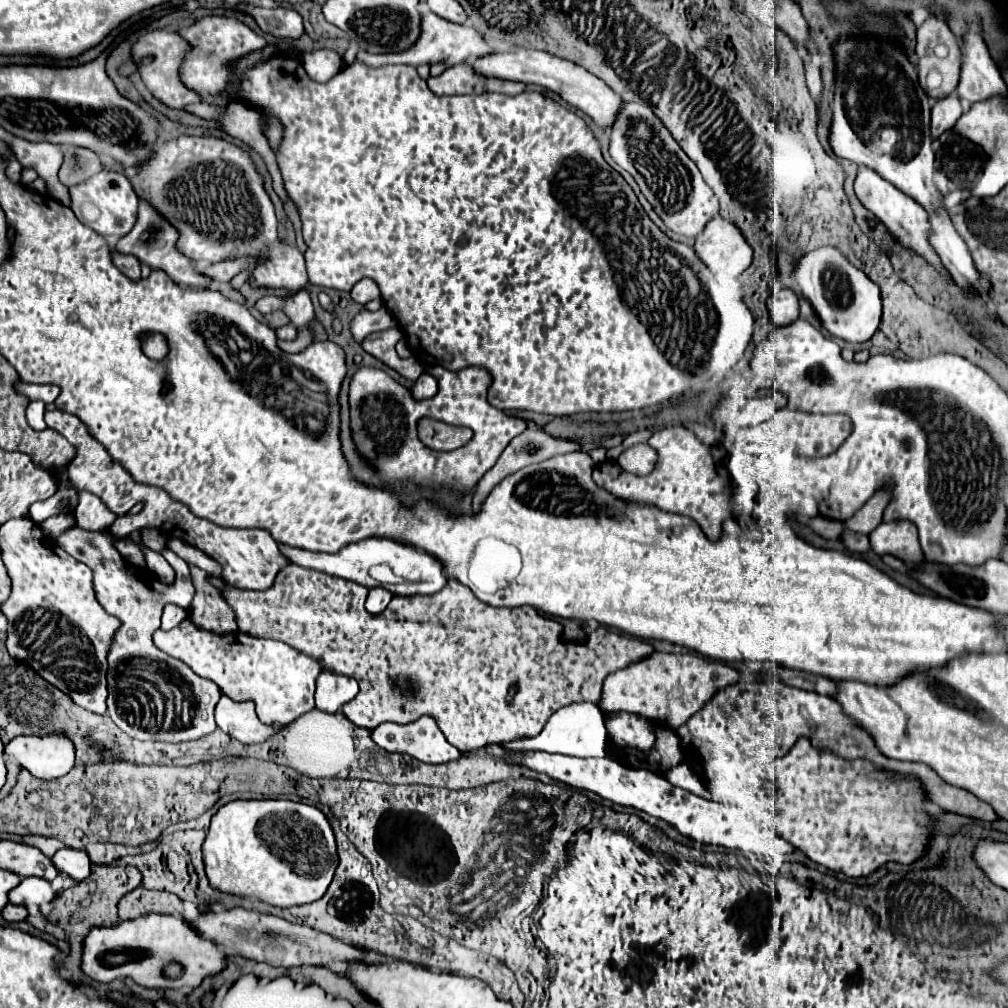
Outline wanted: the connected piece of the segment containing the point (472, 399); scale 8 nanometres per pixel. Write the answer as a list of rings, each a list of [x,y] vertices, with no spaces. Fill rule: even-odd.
[[[435,364],[430,372],[439,383],[439,393],[425,401],[415,401],[403,385],[349,385],[351,439],[365,463],[379,473],[383,485],[411,481],[423,489],[449,489],[467,495],[495,465],[513,435],[527,429],[527,423],[507,417],[487,403],[487,389],[491,385],[491,373],[487,369],[465,367],[461,371],[449,371]],[[421,417],[469,427],[474,433],[470,446],[455,451],[433,451],[425,447],[417,437],[417,421]]]

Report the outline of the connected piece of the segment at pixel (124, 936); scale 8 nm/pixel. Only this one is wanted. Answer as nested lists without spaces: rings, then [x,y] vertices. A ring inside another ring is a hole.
[[[149,913],[139,919],[121,921],[109,929],[91,929],[83,949],[83,971],[95,981],[111,983],[113,979],[131,977],[143,987],[155,989],[177,989],[177,987],[199,987],[205,977],[217,975],[225,969],[227,955],[213,941],[205,939],[195,931],[183,917]],[[179,963],[183,973],[177,979],[167,979],[163,967]]]

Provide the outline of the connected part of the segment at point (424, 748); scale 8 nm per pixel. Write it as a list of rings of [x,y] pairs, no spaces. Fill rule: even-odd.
[[[421,717],[407,725],[381,723],[373,729],[373,741],[385,751],[409,753],[423,763],[447,763],[461,753],[449,745],[431,717]]]

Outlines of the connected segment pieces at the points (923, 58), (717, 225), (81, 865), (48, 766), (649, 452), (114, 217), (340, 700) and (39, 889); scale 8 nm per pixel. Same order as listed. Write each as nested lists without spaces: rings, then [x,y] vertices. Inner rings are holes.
[[[927,17],[927,21],[917,31],[917,71],[919,71],[919,85],[925,89],[929,99],[949,97],[957,89],[959,71],[961,71],[961,51],[957,45],[955,35],[947,27],[945,21],[937,17]]]
[[[717,215],[697,235],[695,253],[715,275],[739,277],[751,265],[753,249],[733,221]]]
[[[69,847],[61,849],[53,855],[53,863],[57,865],[59,871],[67,873],[75,881],[83,881],[91,873],[91,859],[89,859],[87,851],[69,849]]]
[[[57,733],[45,737],[15,737],[7,743],[5,751],[15,757],[21,769],[43,781],[67,775],[75,761],[73,743]]]
[[[647,443],[629,447],[617,459],[617,463],[623,467],[623,471],[633,473],[633,475],[649,475],[653,471],[655,461],[657,461],[655,449],[651,449]]]
[[[97,173],[95,177],[69,187],[69,197],[71,197],[71,211],[75,213],[75,217],[83,223],[89,225],[93,231],[101,233],[103,237],[111,239],[121,239],[125,233],[129,233],[129,229],[133,229],[135,221],[137,221],[137,195],[133,193],[133,187],[129,185],[129,181],[125,181],[123,173]]]
[[[321,671],[315,691],[315,707],[325,713],[337,713],[345,701],[351,701],[358,693],[359,686],[354,678]]]
[[[27,877],[23,879],[11,893],[9,893],[9,901],[17,903],[17,905],[37,905],[41,907],[43,903],[51,903],[55,897],[51,883],[45,879],[37,879],[37,877]]]

